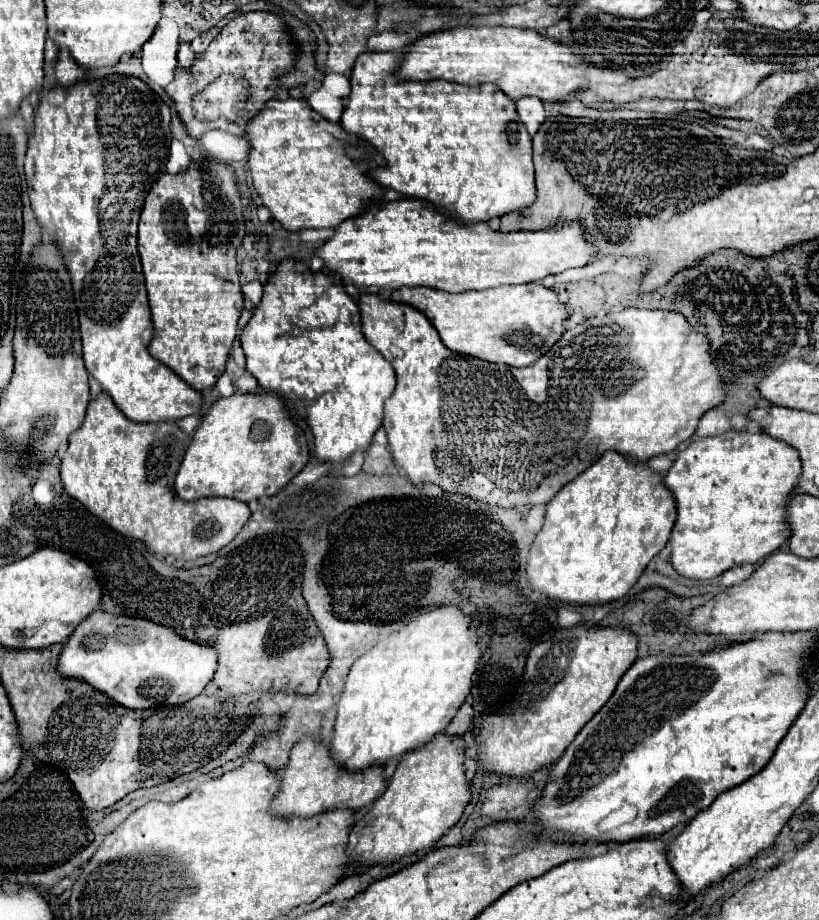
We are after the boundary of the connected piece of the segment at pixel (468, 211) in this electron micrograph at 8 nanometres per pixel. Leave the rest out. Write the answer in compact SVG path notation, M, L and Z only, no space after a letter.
M364 51L352 69L352 93L340 125L376 147L388 161L386 167L370 171L380 185L402 195L426 199L446 209L462 223L488 221L532 205L536 199L532 139L516 113L516 105L496 85L456 85L444 79L404 81L396 73L406 51Z

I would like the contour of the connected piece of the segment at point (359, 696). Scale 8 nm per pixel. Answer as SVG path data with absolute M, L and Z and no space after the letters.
M442 605L442 607L436 607L432 611L426 611L418 617L414 617L408 625L404 625L400 631L392 633L390 637L382 639L380 643L376 643L368 653L364 653L360 659L356 659L356 663L352 665L350 669L350 675L348 675L348 681L346 681L346 687L344 687L344 695L340 697L338 701L338 717L336 717L336 725L334 725L334 735L332 735L332 741L330 741L330 749L332 749L332 755L336 761L340 761L342 767L346 767L348 771L360 771L360 769L366 769L374 763L386 763L388 759L392 757L402 757L408 749L412 747L418 747L422 743L428 743L428 739L432 739L436 733L444 731L448 727L448 723L452 721L452 717L456 715L456 711L460 709L460 705L466 701L466 697L470 695L470 689L472 689L472 675L478 667L478 661L482 657L482 651L478 647L478 635L476 631L472 629L472 617L462 613L460 607L456 605Z

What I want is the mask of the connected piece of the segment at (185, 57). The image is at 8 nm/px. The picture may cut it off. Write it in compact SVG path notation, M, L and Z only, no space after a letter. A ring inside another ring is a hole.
M180 43L178 47L178 63L180 67L190 67L194 61L194 49L190 43Z

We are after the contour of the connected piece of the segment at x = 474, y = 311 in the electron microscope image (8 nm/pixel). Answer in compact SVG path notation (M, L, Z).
M528 283L528 285L510 285L510 287L494 287L484 291L464 291L464 293L444 293L430 287L404 287L404 291L394 291L392 301L404 301L416 309L420 309L430 323L440 333L442 343L464 355L472 355L484 361L492 363L504 363L510 367L528 367L534 361L538 361L542 355L546 355L554 343L562 337L566 331L566 323L570 319L566 305L558 299L556 291L546 289L540 283Z

